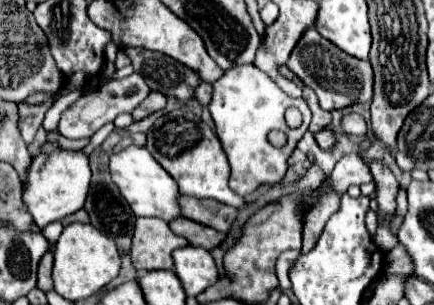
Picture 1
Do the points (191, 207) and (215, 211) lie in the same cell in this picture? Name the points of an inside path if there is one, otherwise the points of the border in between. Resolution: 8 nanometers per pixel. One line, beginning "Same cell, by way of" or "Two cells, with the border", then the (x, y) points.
Same cell, by way of (203, 210)

